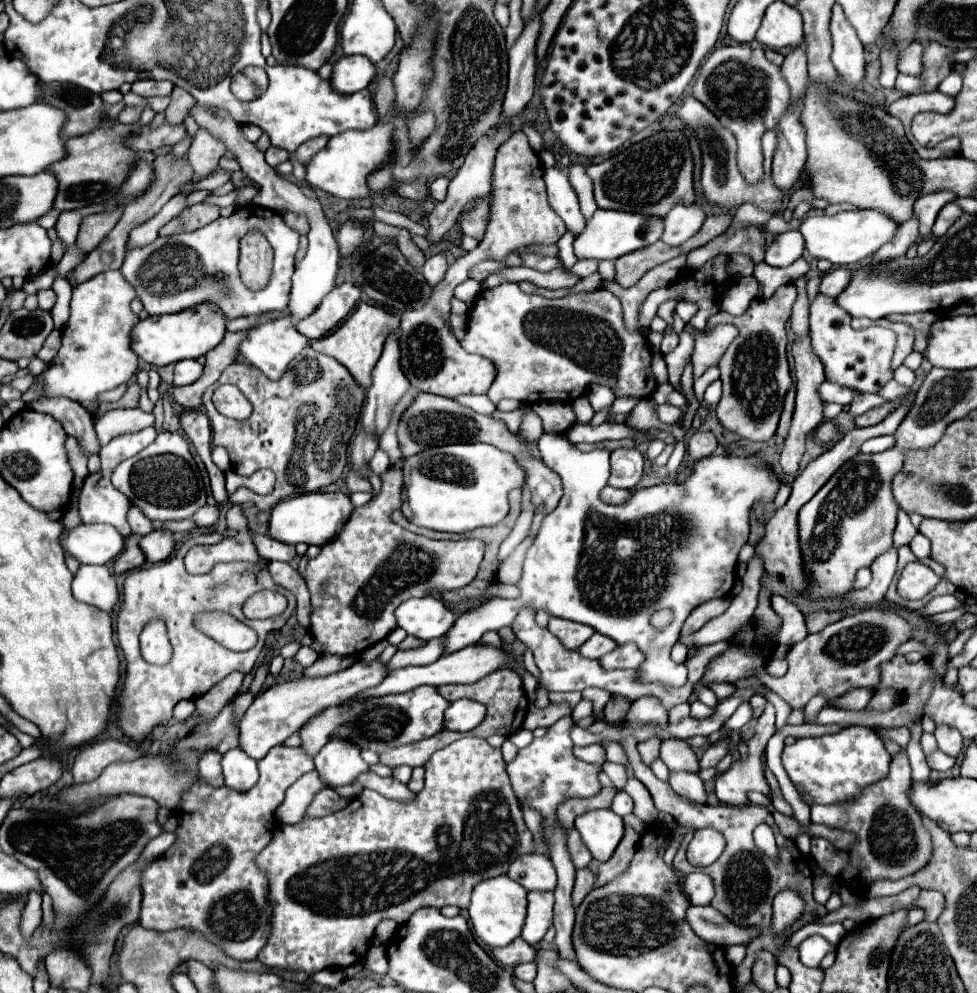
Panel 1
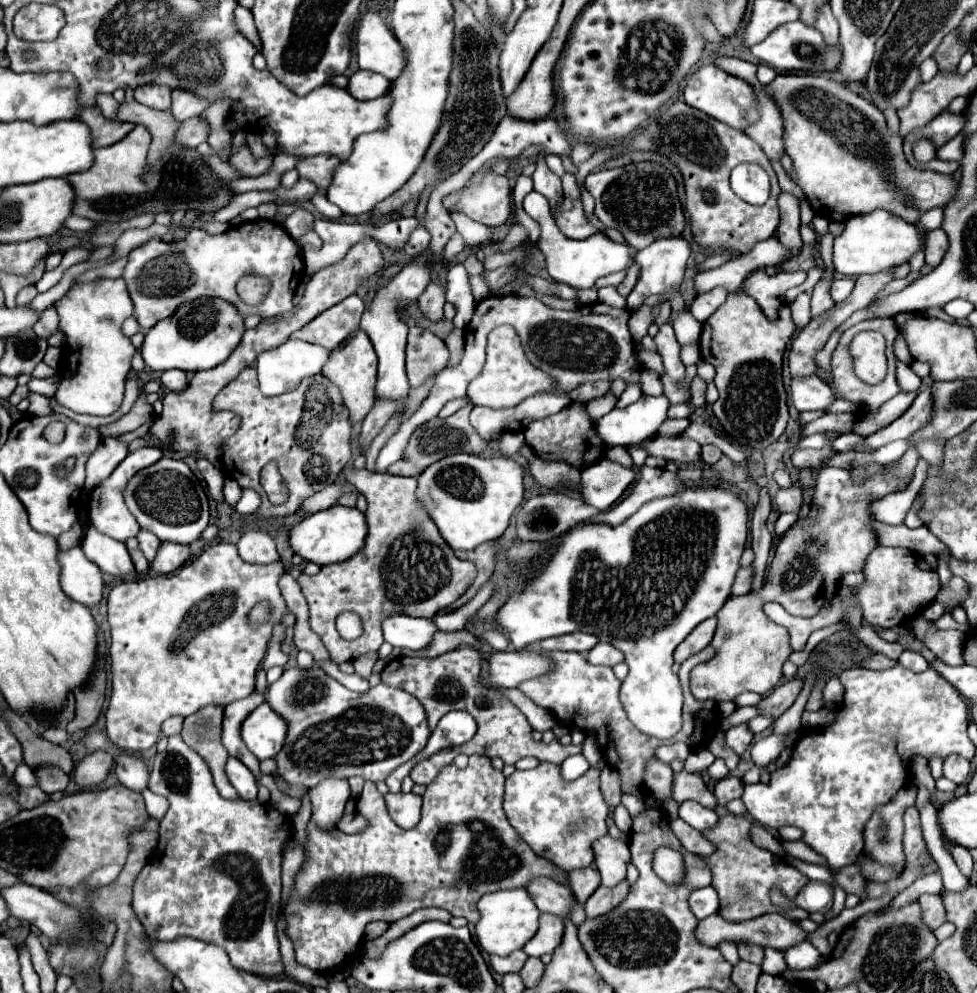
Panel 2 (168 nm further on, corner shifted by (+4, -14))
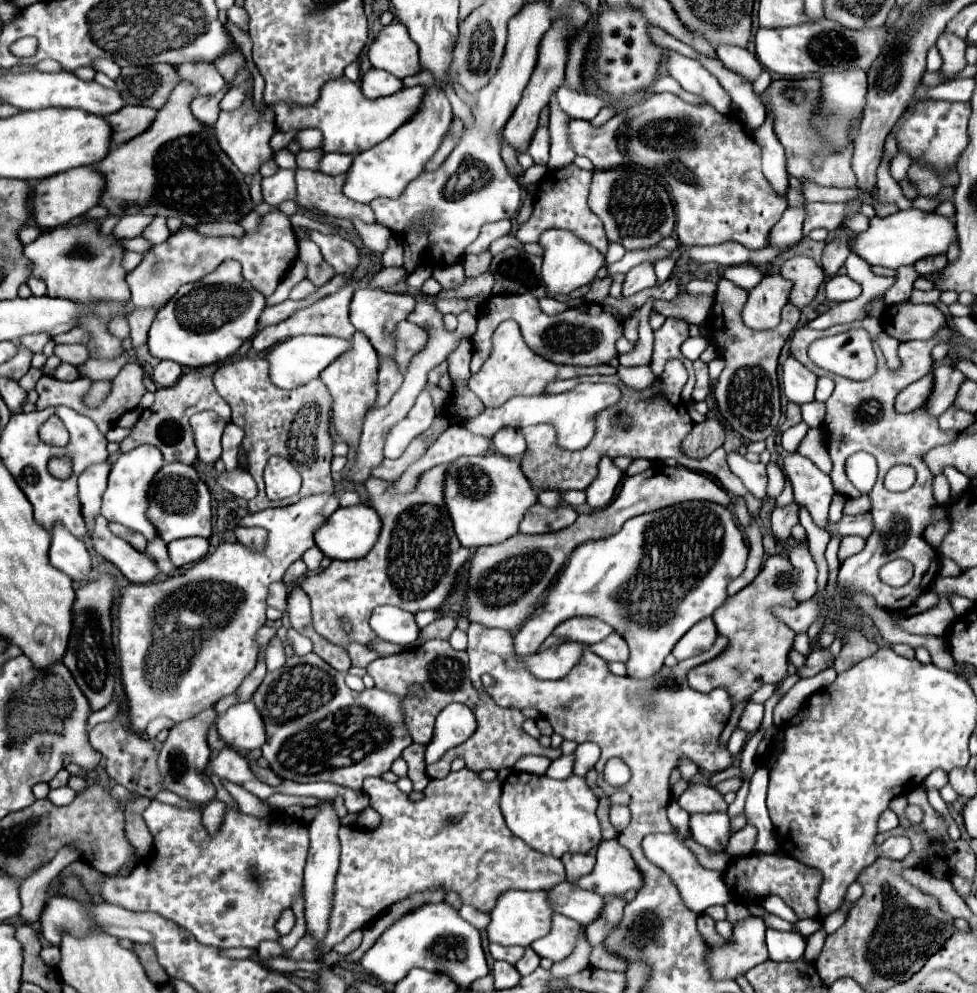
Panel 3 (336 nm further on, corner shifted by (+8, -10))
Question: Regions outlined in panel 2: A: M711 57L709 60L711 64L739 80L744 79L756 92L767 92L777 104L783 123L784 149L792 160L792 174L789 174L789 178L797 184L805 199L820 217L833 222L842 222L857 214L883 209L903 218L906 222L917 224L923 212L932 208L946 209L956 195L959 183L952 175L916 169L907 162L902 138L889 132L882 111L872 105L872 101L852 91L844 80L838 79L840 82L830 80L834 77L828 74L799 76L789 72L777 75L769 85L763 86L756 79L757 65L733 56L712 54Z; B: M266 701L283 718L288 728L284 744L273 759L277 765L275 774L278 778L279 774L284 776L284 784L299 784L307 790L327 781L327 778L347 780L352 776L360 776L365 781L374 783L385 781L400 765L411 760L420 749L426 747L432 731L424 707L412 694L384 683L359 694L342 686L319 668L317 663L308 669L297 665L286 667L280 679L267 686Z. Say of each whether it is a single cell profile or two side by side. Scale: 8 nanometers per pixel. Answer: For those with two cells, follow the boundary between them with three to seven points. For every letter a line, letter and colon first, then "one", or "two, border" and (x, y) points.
A: one
B: one

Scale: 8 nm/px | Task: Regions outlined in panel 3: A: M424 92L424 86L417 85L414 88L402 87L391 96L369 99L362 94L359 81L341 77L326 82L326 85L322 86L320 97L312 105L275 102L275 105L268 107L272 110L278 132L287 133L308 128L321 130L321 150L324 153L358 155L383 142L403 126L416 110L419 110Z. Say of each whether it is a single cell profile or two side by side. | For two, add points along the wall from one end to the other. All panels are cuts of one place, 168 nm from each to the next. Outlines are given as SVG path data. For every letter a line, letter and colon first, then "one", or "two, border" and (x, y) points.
A: one

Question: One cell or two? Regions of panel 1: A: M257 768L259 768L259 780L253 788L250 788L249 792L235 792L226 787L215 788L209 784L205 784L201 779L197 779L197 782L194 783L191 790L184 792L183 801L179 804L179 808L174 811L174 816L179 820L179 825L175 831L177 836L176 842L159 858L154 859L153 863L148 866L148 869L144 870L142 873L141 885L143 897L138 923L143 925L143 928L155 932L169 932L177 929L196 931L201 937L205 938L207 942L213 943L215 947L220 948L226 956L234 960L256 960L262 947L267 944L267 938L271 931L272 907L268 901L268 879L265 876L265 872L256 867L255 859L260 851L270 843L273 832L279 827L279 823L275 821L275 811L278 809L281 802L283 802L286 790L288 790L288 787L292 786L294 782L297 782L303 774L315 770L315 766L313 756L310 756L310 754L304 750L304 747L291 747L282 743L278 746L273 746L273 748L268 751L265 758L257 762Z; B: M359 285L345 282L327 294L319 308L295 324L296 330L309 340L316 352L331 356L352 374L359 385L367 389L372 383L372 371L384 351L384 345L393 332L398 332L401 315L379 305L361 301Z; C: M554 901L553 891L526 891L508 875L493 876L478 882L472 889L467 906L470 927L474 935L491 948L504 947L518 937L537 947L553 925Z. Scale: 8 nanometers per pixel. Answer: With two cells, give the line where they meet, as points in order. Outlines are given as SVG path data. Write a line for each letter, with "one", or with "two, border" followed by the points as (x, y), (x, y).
A: one
B: two, border (360, 300), (325, 336), (309, 341)
C: two, border (527, 891), (526, 914), (519, 933), (520, 936)

